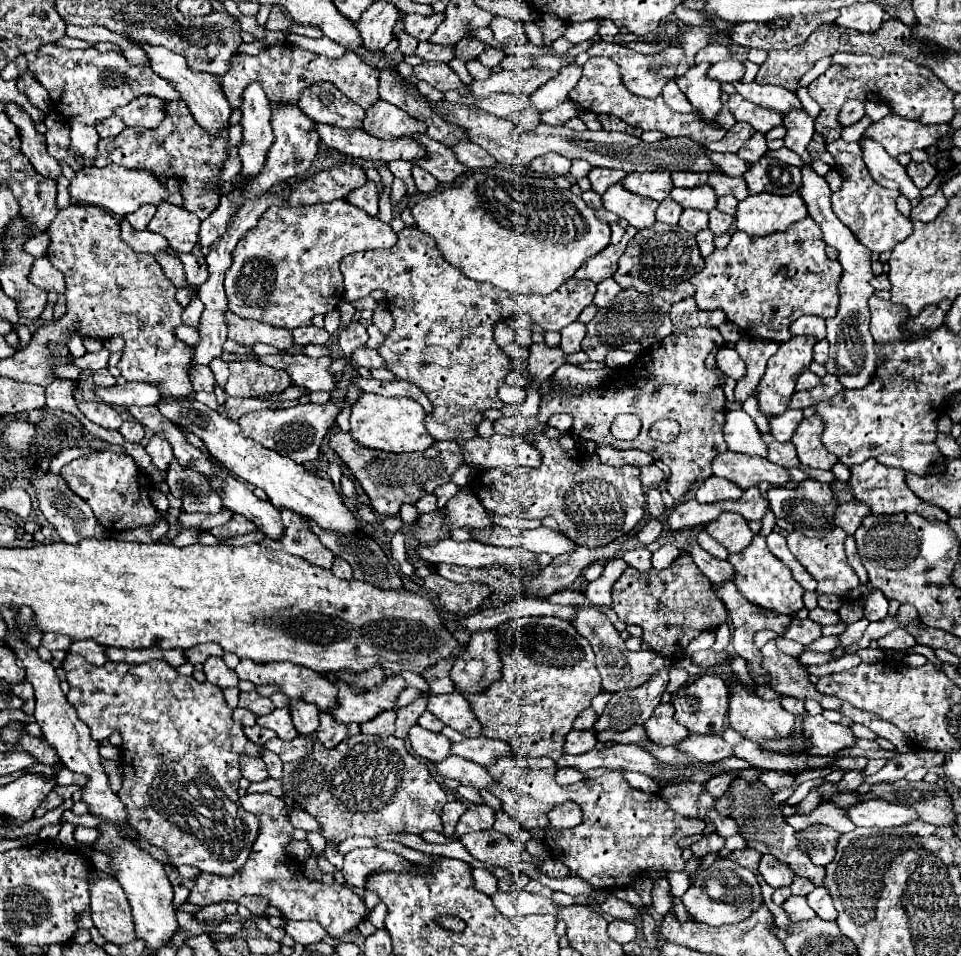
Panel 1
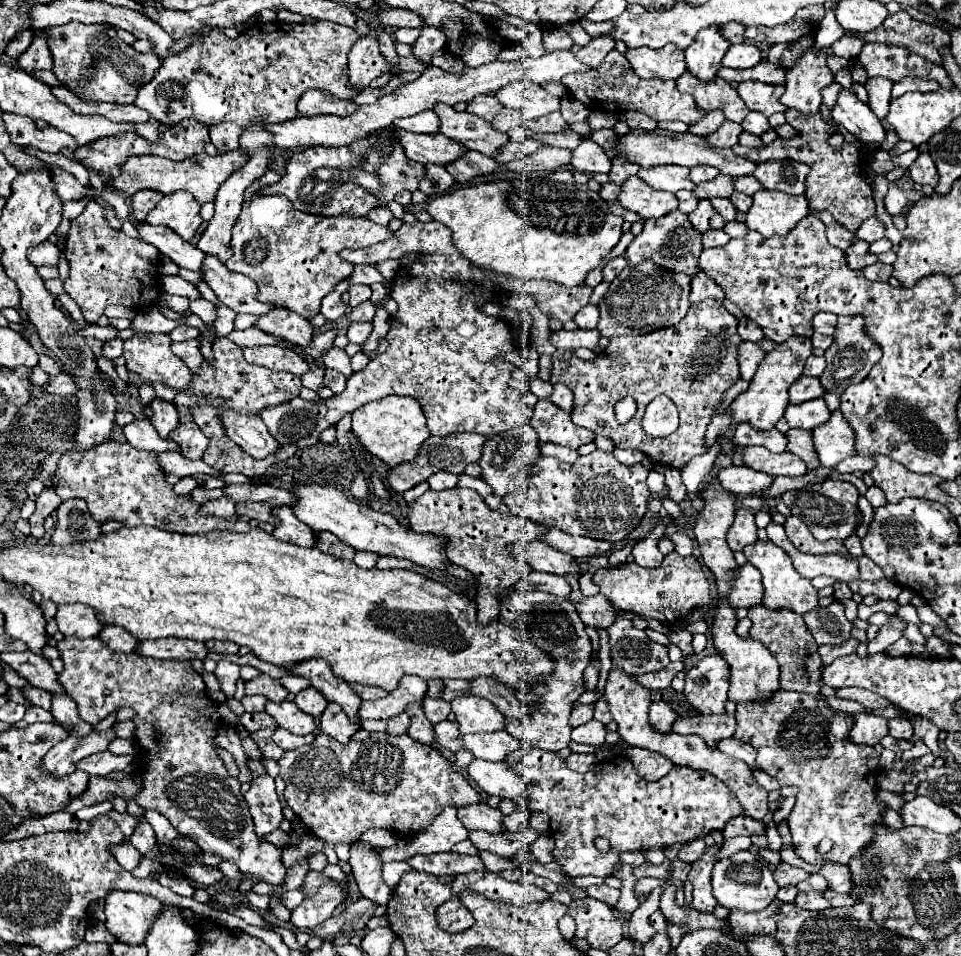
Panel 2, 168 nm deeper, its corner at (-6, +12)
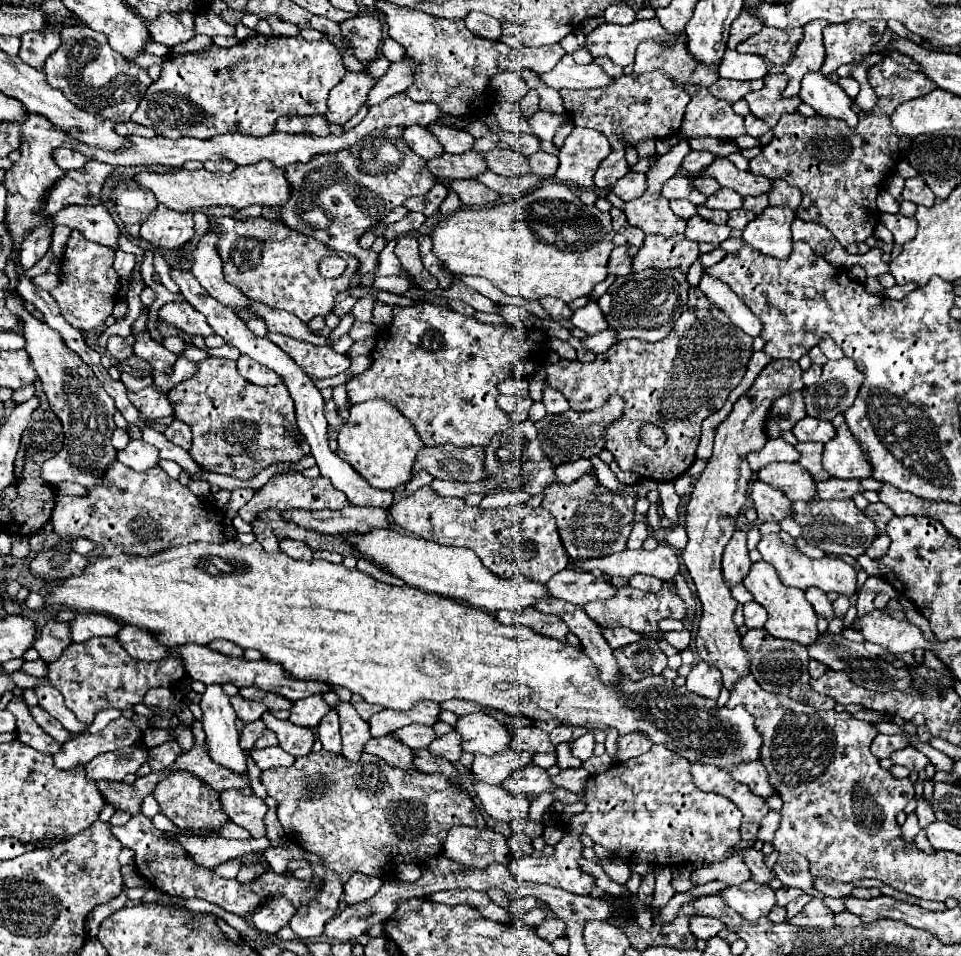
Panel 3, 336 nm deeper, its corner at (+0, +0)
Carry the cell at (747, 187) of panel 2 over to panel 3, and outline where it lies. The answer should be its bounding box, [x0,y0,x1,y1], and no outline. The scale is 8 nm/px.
[743,195,769,215]

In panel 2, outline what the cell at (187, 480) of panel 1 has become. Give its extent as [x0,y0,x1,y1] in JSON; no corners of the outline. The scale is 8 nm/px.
[169,421,207,459]

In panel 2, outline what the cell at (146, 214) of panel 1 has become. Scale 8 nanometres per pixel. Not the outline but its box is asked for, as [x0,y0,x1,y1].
[131,191,161,221]

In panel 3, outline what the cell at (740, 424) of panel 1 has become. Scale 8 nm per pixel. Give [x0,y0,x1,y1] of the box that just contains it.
[749,439,799,471]

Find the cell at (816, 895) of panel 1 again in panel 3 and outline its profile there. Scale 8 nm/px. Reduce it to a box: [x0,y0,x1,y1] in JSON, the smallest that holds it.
[835,911,861,927]

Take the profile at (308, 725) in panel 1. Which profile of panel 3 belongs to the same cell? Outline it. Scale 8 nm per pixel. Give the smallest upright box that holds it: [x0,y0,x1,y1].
[289,695,331,729]

